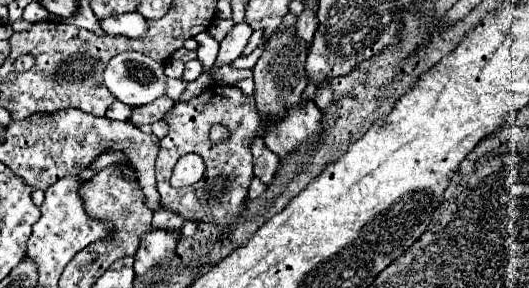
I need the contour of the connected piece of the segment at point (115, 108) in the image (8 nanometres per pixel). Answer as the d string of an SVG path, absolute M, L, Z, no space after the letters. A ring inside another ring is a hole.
M115 101L109 107L109 111L107 111L109 119L129 119L129 115L131 115L131 107L125 105L125 103L121 103L121 101Z

